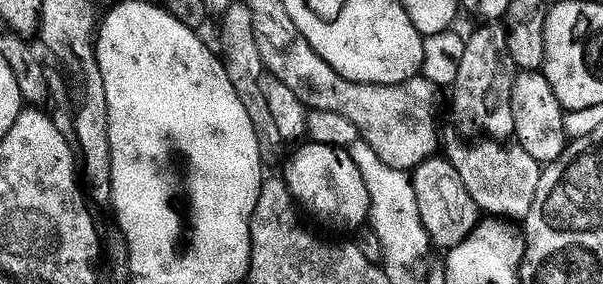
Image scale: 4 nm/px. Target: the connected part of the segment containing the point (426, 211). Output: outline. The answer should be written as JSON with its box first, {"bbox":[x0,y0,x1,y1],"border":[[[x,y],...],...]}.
{"bbox":[411,157,480,252],"border":[[[446,157],[426,158],[421,165],[415,167],[411,174],[411,183],[417,196],[417,212],[421,216],[421,224],[425,224],[425,232],[429,232],[432,247],[436,251],[450,252],[479,227],[480,208],[469,196],[468,189],[457,174],[457,169]]]}

